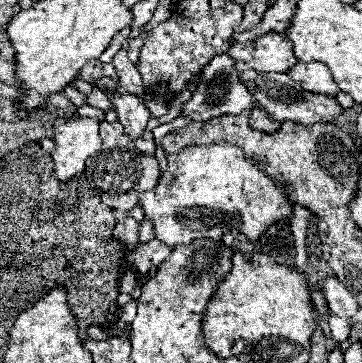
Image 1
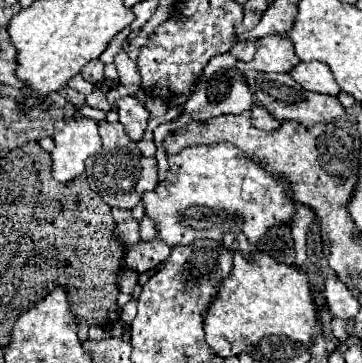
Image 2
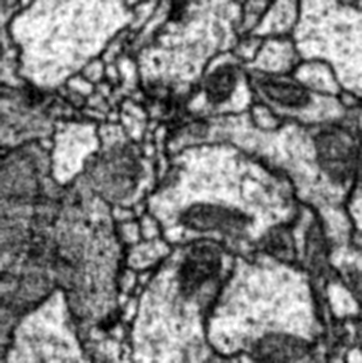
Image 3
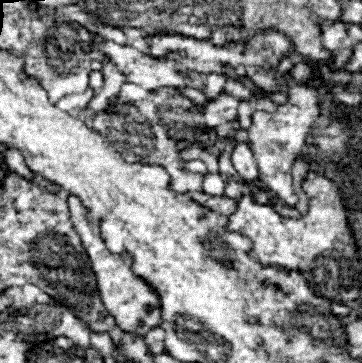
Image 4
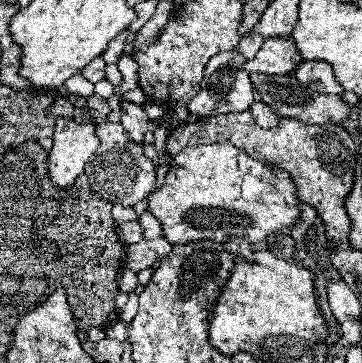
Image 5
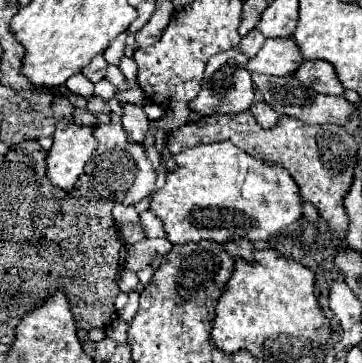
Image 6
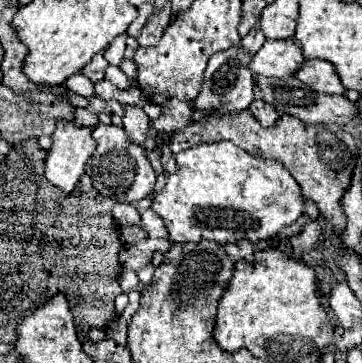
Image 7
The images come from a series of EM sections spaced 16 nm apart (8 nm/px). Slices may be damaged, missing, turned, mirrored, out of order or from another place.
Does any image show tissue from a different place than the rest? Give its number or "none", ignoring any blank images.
4

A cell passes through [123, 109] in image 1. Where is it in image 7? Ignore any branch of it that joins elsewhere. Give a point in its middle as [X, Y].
[136, 125]

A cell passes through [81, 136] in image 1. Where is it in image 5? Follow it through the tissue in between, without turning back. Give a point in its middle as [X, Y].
[74, 144]

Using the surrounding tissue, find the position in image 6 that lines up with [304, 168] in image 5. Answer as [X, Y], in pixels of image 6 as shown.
[304, 168]

